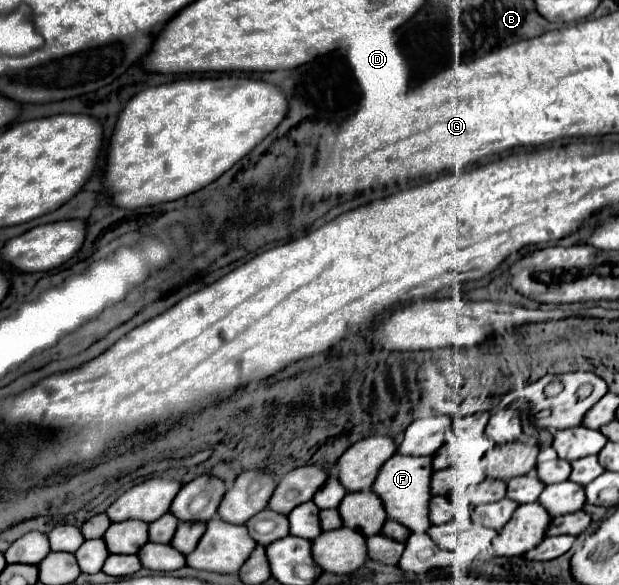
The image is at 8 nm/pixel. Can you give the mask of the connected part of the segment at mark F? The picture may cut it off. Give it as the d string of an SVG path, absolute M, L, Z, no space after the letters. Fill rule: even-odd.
M396 453L378 471L372 491L380 495L388 519L394 519L396 523L398 521L404 523L404 527L408 527L412 533L424 533L426 527L430 527L430 519L428 519L428 501L432 497L430 477L432 477L430 457L406 457Z

